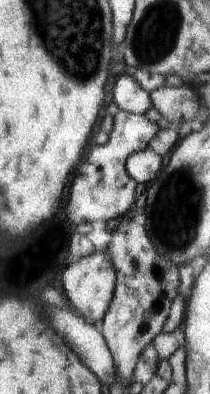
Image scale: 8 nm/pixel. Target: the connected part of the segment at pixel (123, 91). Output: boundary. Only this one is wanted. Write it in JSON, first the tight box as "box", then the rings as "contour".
{"box":[113,72,152,115],"contour":[[[130,72],[119,77],[113,87],[113,101],[120,110],[143,115],[152,108],[150,93],[139,85]]]}

